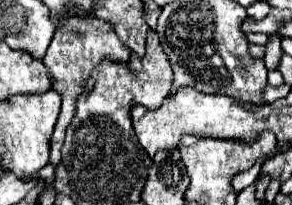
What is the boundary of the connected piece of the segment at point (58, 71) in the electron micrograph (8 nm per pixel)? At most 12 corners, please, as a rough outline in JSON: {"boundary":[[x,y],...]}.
{"boundary":[[101,19],[55,31],[43,61],[63,97],[51,137],[57,167],[77,97],[103,59],[129,49]]}

